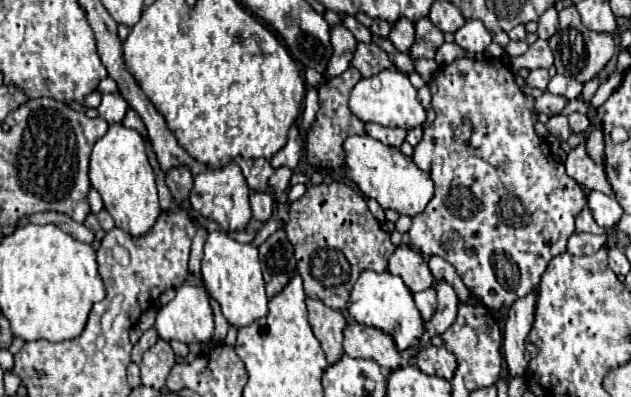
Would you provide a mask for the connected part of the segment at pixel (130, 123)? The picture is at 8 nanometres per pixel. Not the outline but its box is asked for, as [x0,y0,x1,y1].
[123,111,147,137]

